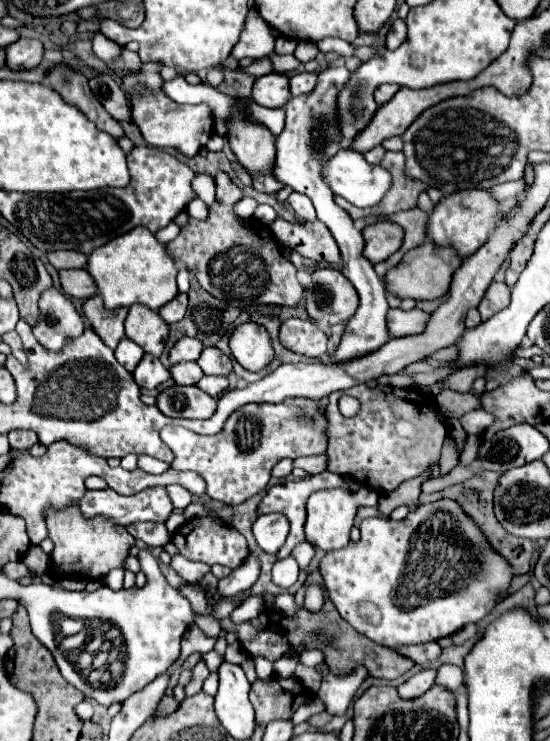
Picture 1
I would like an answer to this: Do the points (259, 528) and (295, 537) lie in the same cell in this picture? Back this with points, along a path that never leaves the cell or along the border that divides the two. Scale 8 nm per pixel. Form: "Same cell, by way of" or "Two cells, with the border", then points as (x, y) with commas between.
Two cells, with the border (260, 514), (280, 513), (286, 515), (290, 521), (290, 531), (287, 540), (277, 555)

